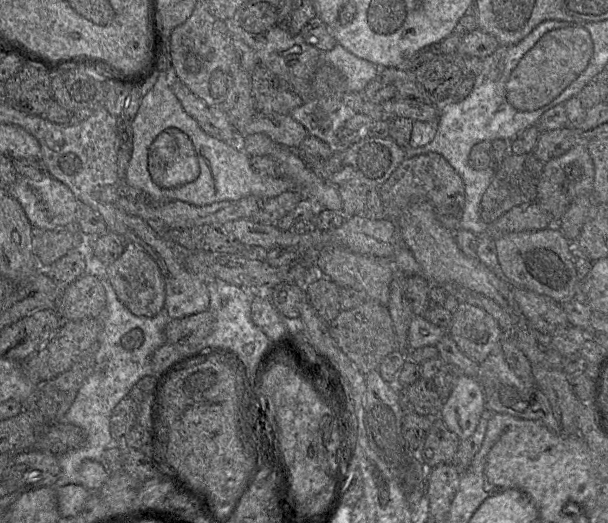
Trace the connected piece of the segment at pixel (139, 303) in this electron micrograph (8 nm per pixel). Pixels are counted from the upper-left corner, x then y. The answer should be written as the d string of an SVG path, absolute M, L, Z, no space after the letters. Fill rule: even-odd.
M127 242L123 253L111 264L99 267L110 281L118 299L137 316L153 317L163 308L165 281L155 260L138 244Z

